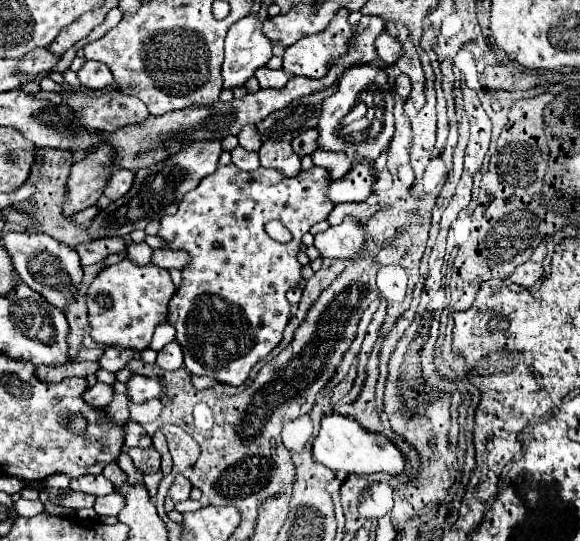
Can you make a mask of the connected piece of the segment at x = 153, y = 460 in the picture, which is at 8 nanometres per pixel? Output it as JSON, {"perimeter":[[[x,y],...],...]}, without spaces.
{"perimeter":[[[151,446],[149,450],[133,450],[133,448],[129,448],[129,456],[133,458],[135,466],[141,472],[155,472],[155,470],[159,470],[161,454],[155,450],[155,446]]]}

